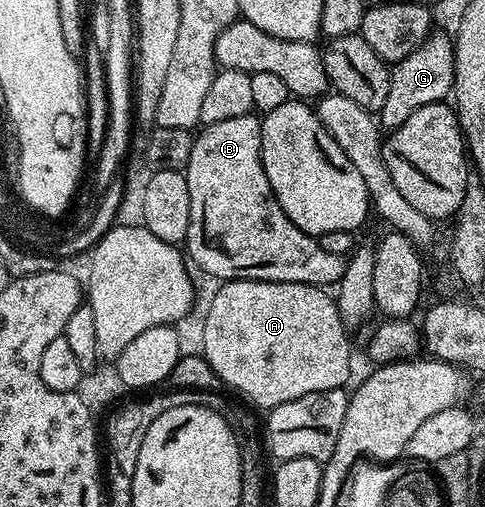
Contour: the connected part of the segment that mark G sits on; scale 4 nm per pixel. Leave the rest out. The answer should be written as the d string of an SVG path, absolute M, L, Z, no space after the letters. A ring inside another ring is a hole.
M432 33L423 40L421 46L413 49L413 53L409 53L409 57L391 67L389 97L385 97L385 105L377 113L378 122L387 129L397 128L412 113L417 113L421 105L444 102L452 94L454 86L455 48L452 36Z

